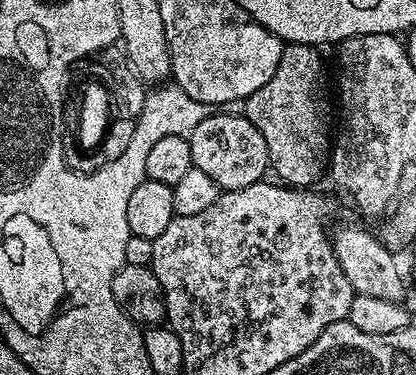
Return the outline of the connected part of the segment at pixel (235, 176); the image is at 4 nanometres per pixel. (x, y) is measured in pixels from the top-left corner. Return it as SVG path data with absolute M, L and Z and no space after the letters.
M225 111L211 112L204 123L198 124L188 134L188 140L192 147L194 168L216 179L219 190L243 189L267 176L270 156L264 135L256 131L245 115L237 117Z

